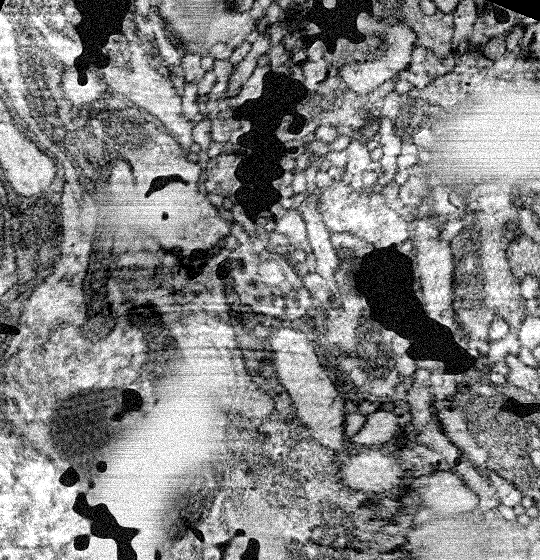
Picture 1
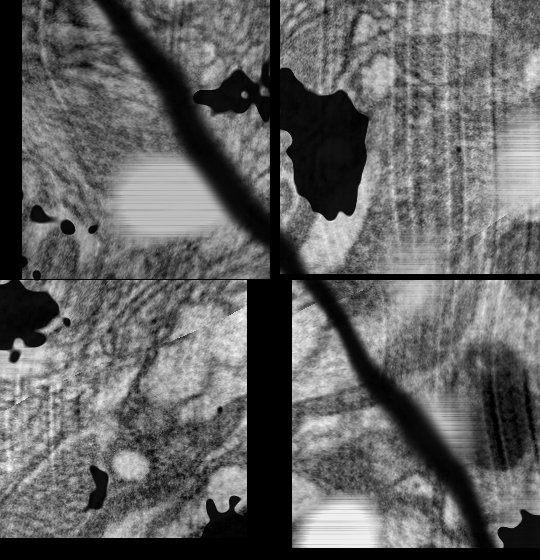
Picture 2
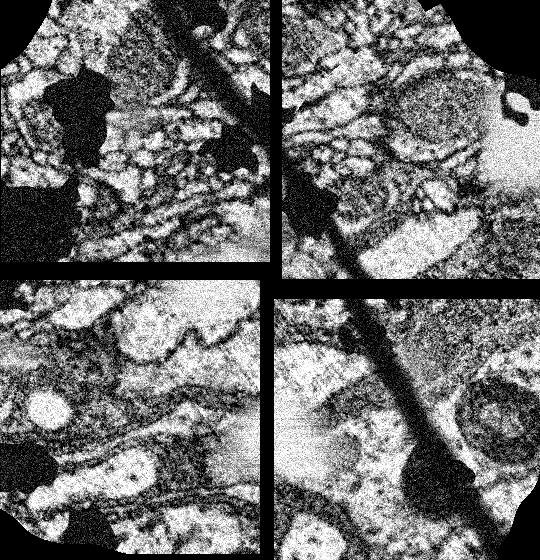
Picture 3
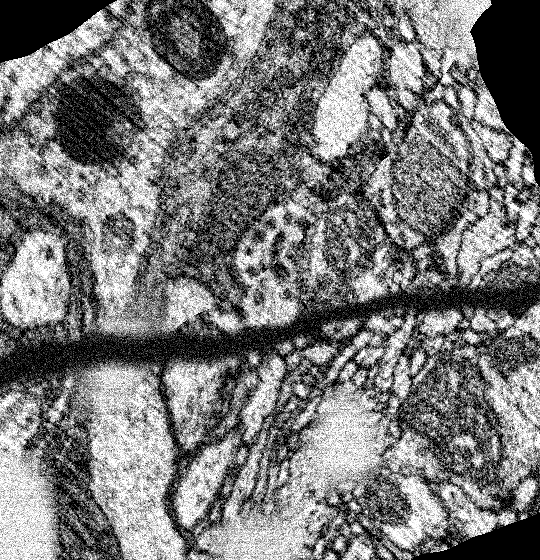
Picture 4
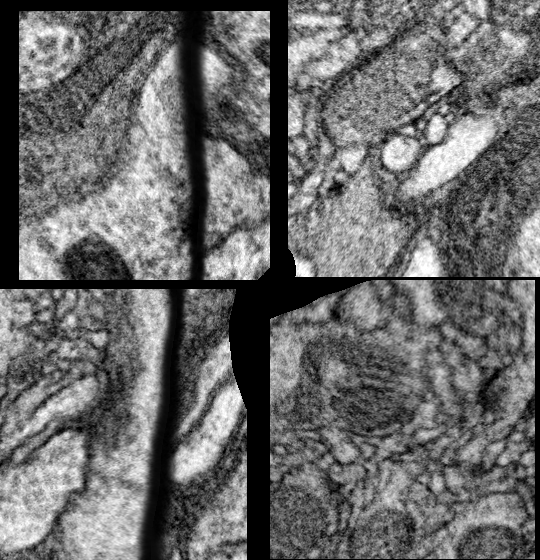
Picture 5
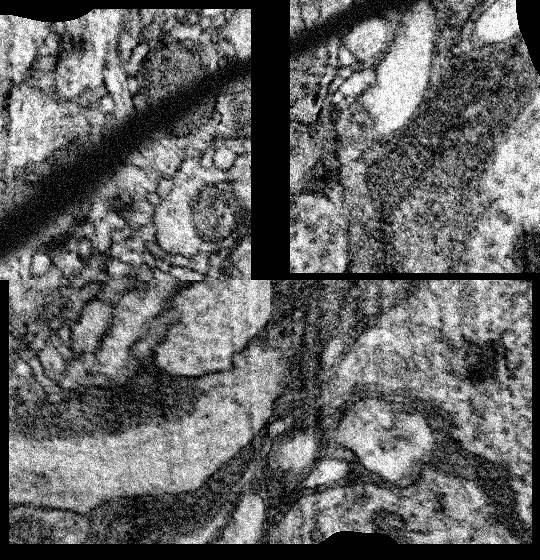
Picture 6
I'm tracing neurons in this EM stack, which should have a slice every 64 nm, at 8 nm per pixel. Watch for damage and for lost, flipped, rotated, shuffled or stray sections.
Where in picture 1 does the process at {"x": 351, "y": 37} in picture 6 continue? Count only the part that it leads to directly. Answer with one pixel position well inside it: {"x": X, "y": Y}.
{"x": 450, "y": 498}

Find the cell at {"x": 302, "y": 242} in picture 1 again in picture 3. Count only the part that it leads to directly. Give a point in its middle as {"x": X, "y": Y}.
{"x": 240, "y": 215}

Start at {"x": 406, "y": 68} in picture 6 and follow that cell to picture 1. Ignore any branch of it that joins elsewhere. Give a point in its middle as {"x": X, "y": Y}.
{"x": 297, "y": 370}

